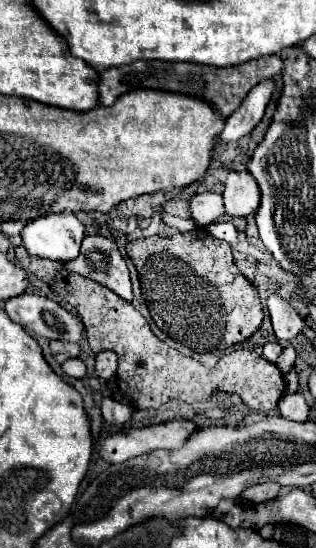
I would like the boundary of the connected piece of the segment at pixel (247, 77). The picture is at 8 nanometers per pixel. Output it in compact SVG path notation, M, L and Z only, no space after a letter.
M264 56L258 60L248 60L238 66L228 68L212 68L212 66L200 66L200 64L188 64L188 62L136 62L124 68L110 68L98 74L98 102L104 106L112 106L124 92L136 90L136 88L154 88L154 90L166 90L166 92L180 92L190 94L196 98L202 98L210 104L214 104L222 116L230 116L246 98L246 94L254 88L258 80L264 78L278 78L282 72L282 60L278 56Z

